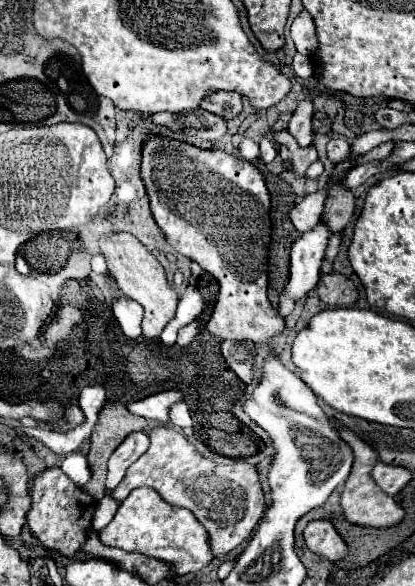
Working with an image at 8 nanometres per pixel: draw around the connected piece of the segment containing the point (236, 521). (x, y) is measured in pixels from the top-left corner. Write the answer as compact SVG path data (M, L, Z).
M155 427L149 433L149 439L149 449L127 469L123 481L113 489L113 499L121 503L135 487L151 487L169 505L187 507L203 527L207 527L213 559L225 557L245 543L265 511L265 497L255 467L241 461L215 465L199 455L181 431L171 427Z

